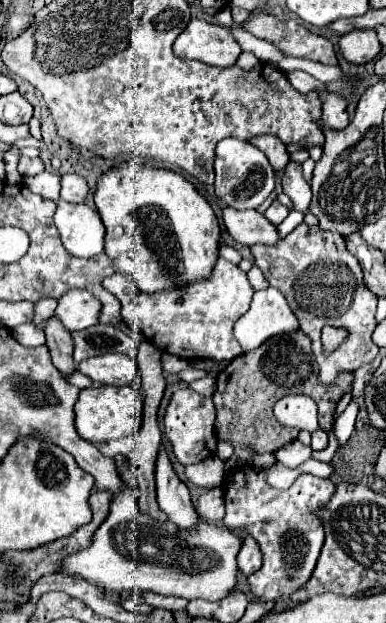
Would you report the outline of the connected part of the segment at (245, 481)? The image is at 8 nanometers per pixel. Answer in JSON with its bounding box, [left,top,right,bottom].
[222,466,336,602]

